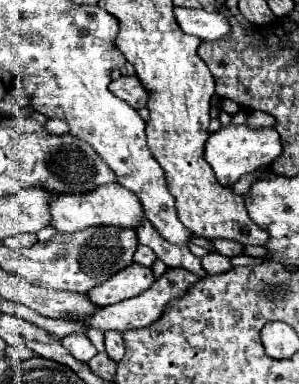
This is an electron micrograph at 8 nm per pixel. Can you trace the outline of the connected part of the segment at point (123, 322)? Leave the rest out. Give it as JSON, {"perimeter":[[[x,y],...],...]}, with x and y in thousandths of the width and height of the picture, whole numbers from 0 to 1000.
{"perimeter":[[[622,703],[622,719],[555,719],[542,714],[542,724],[528,734],[515,734],[488,760],[475,760],[468,771],[448,771],[435,781],[408,781],[381,797],[355,797],[355,802],[328,802],[314,807],[301,823],[288,823],[281,833],[261,833],[274,839],[288,854],[328,854],[341,865],[361,865],[361,859],[388,859],[388,865],[421,865],[421,859],[441,859],[441,854],[482,854],[482,849],[502,849],[515,833],[528,833],[528,823],[542,823],[555,792],[575,781],[575,776],[595,776],[595,771],[615,771],[622,755],[635,745],[649,745],[669,724],[649,719],[642,708]]]}

